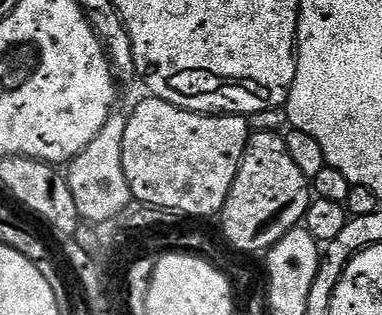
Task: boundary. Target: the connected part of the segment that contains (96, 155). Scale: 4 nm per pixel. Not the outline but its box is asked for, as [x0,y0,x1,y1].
[67,116,134,223]

